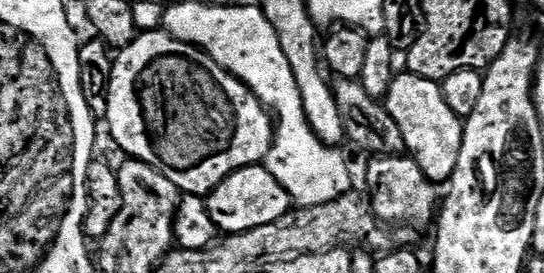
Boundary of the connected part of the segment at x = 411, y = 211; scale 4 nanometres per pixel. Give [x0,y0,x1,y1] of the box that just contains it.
[366,153,440,226]

